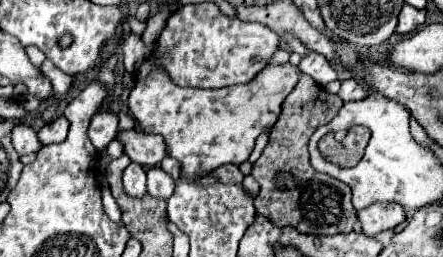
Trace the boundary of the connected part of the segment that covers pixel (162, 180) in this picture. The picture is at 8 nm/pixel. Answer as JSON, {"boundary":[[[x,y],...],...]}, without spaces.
{"boundary":[[[153,166],[147,170],[147,190],[155,198],[169,198],[175,190],[175,180],[163,172],[159,166]]]}

